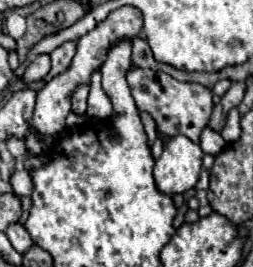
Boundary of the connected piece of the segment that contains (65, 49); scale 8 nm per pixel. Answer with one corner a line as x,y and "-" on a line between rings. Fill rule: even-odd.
68,40
68,42
64,42
62,46
58,46
54,52
50,52
50,58
52,58
52,70
48,72
48,76
44,78
46,82
48,80
52,80
54,76
58,76
60,72
66,72
68,68
70,68
70,64
72,64
72,58
74,58
74,54
76,54
76,40

